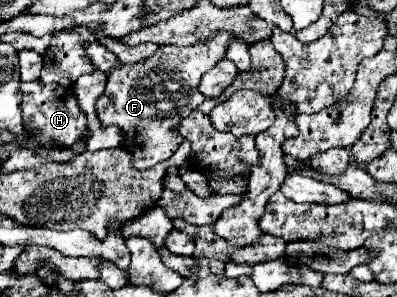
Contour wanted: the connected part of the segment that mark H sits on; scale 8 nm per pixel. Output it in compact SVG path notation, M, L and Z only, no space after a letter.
M41 80L35 82L21 82L23 92L23 126L33 132L33 138L41 144L57 144L63 148L71 148L85 136L87 132L87 118L77 104L77 96L73 96L71 88L59 84L43 84Z

